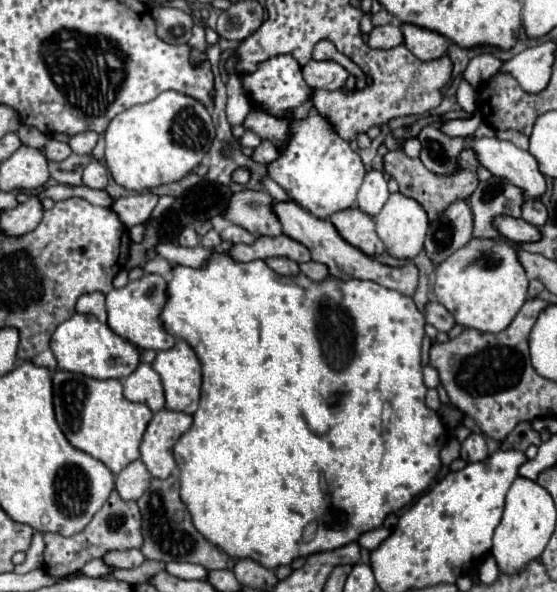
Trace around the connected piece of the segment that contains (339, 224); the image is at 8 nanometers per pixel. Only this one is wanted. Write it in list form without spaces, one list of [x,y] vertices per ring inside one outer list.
[[[358,206],[332,214],[330,222],[336,226],[336,230],[340,230],[342,238],[348,238],[352,246],[360,246],[360,250],[366,254],[378,256],[384,252],[384,244],[376,234],[374,218],[362,212]]]

